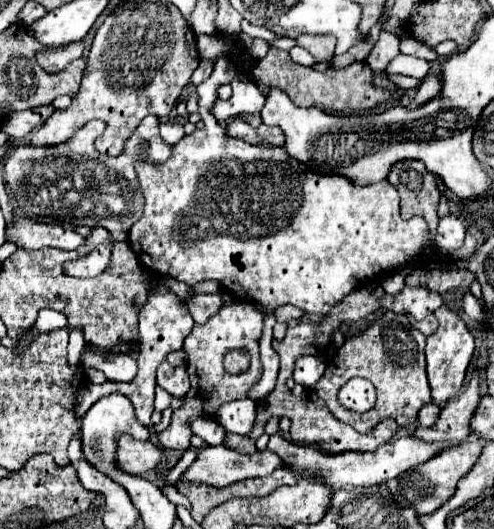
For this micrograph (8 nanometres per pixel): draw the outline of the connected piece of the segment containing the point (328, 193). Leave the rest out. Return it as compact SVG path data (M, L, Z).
M220 57L216 63L214 63L214 71L212 75L200 83L196 87L196 93L198 93L198 113L200 113L200 121L202 121L202 127L196 129L192 135L186 135L180 143L176 143L172 147L172 155L168 157L166 163L150 163L148 159L140 159L136 161L136 177L140 181L140 187L142 187L142 193L144 193L144 199L146 199L146 205L144 205L144 213L142 217L132 225L130 229L130 235L128 235L128 243L132 247L132 251L136 253L138 261L144 265L144 269L150 273L152 277L152 283L154 283L154 291L148 295L148 301L146 305L140 309L140 333L138 333L138 341L140 341L140 357L138 357L138 377L132 381L132 383L126 383L126 385L110 385L108 381L102 383L102 385L86 385L82 389L82 393L78 393L78 405L76 405L76 415L84 415L92 403L96 403L100 397L108 395L108 393L122 393L126 395L132 405L134 405L134 411L136 411L136 417L142 425L150 425L150 415L154 411L154 387L156 387L156 377L154 377L154 369L156 365L160 365L168 353L176 351L176 349L182 349L182 343L186 339L186 335L190 333L190 329L194 326L195 322L186 308L186 303L181 302L180 298L174 293L170 293L160 281L162 279L168 279L168 277L174 277L178 281L184 281L186 285L194 285L198 281L206 281L206 279L218 279L222 283L222 289L228 289L228 293L232 293L236 299L244 299L244 301L252 301L252 303L260 303L264 305L264 326L262 337L260 339L260 359L262 359L262 365L264 365L264 373L262 373L262 379L256 383L256 387L250 391L250 399L258 401L258 399L264 399L276 385L276 379L278 379L278 355L274 353L272 349L272 340L273 340L273 327L274 327L274 317L272 315L267 315L267 312L271 312L271 309L274 307L280 307L280 305L294 305L306 313L314 313L314 315L322 315L326 313L326 309L330 309L330 305L334 305L334 301L340 301L346 293L350 293L352 289L356 287L366 287L372 279L380 279L382 275L386 273L392 273L394 269L400 269L404 267L408 261L412 265L416 265L418 257L422 257L422 263L420 267L426 267L428 265L428 259L424 259L428 253L434 251L434 259L440 257L440 249L436 247L436 241L432 239L430 235L430 229L428 229L428 223L422 219L422 217L412 217L408 221L404 221L400 217L400 209L398 209L398 191L384 179L380 183L372 183L372 185L356 185L352 183L348 177L344 175L324 175L324 173L314 173L314 171L308 171L302 163L298 163L296 159L292 159L284 147L262 147L262 145L250 145L242 139L232 139L232 137L226 137L222 125L214 119L214 115L210 113L210 107L216 103L218 95L216 95L216 89L220 85L226 85L226 83L232 83L236 71L234 71L234 65L230 63L228 57Z

